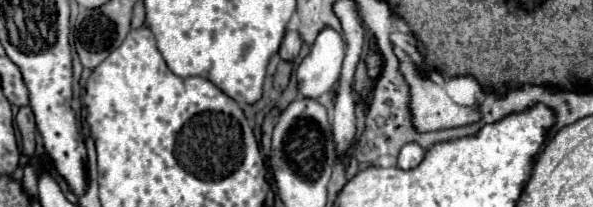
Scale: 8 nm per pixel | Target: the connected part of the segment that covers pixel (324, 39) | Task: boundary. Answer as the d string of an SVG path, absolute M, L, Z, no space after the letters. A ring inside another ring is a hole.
M324 27L310 53L298 65L296 77L302 97L322 97L340 79L340 69L344 61L344 37L332 27Z

